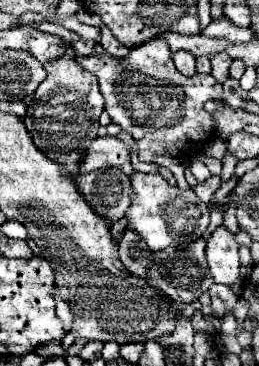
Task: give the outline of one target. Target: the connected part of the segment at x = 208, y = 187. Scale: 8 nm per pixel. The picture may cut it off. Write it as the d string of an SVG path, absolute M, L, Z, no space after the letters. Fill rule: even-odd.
M208 177L206 181L202 181L202 183L198 183L196 187L194 187L194 193L204 201L204 203L208 203L208 201L212 201L212 195L214 195L214 191L220 187L220 177Z

